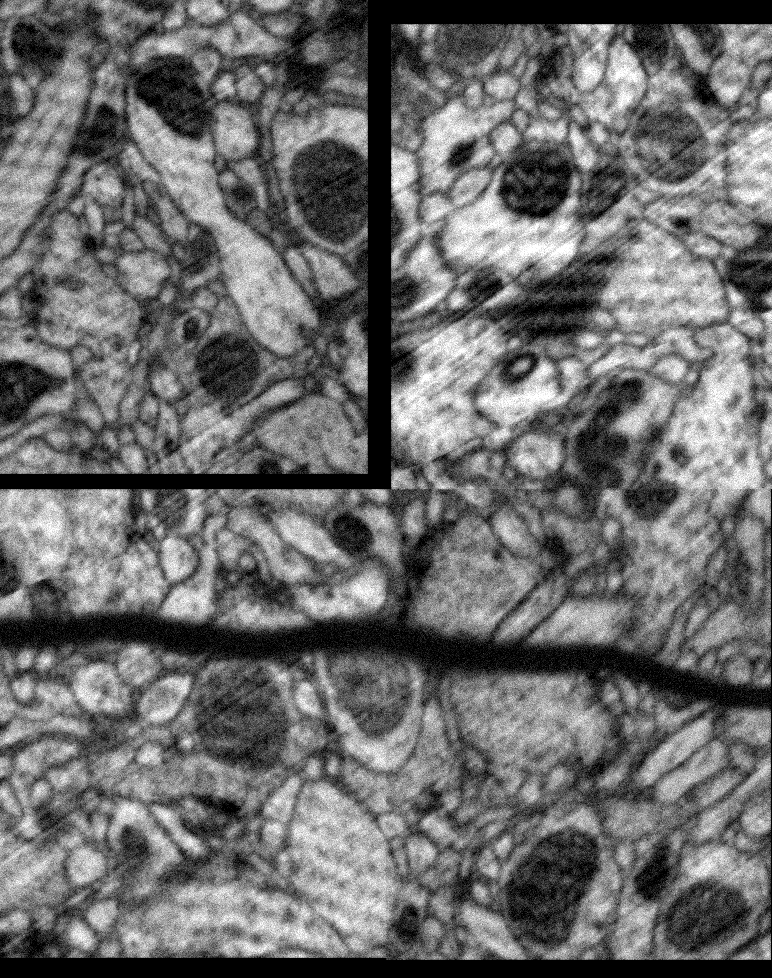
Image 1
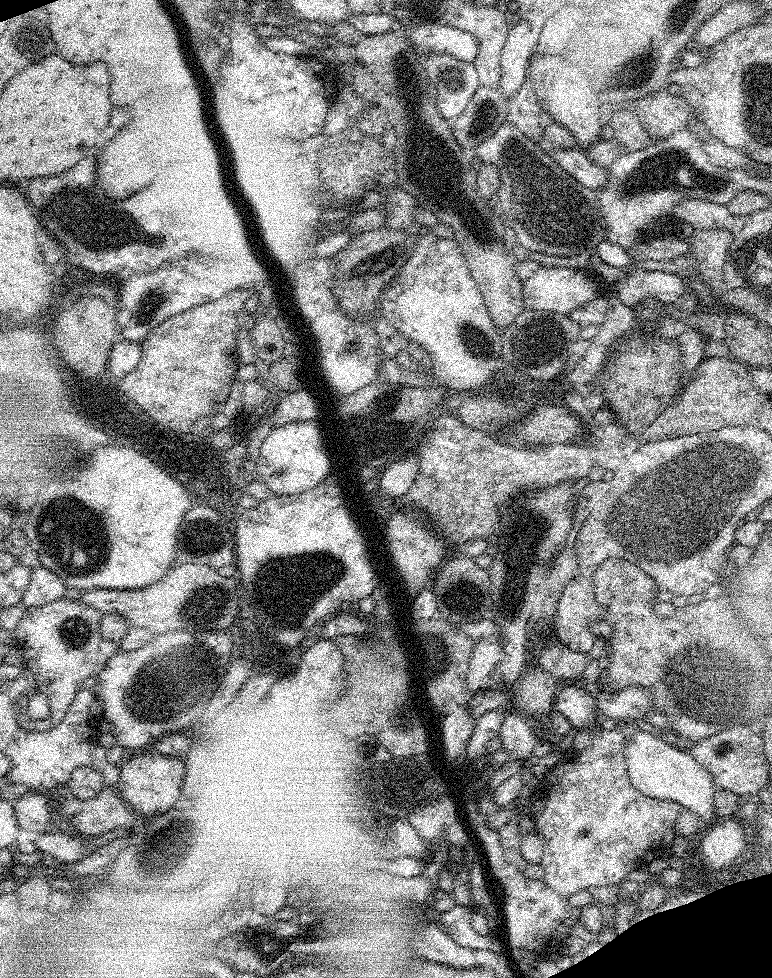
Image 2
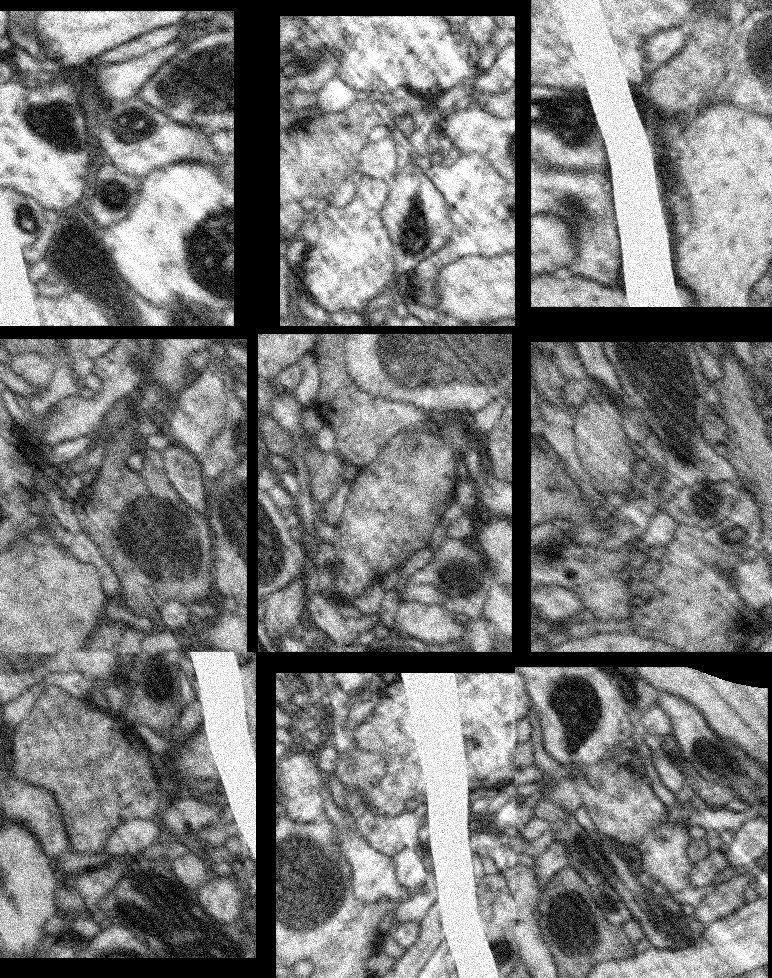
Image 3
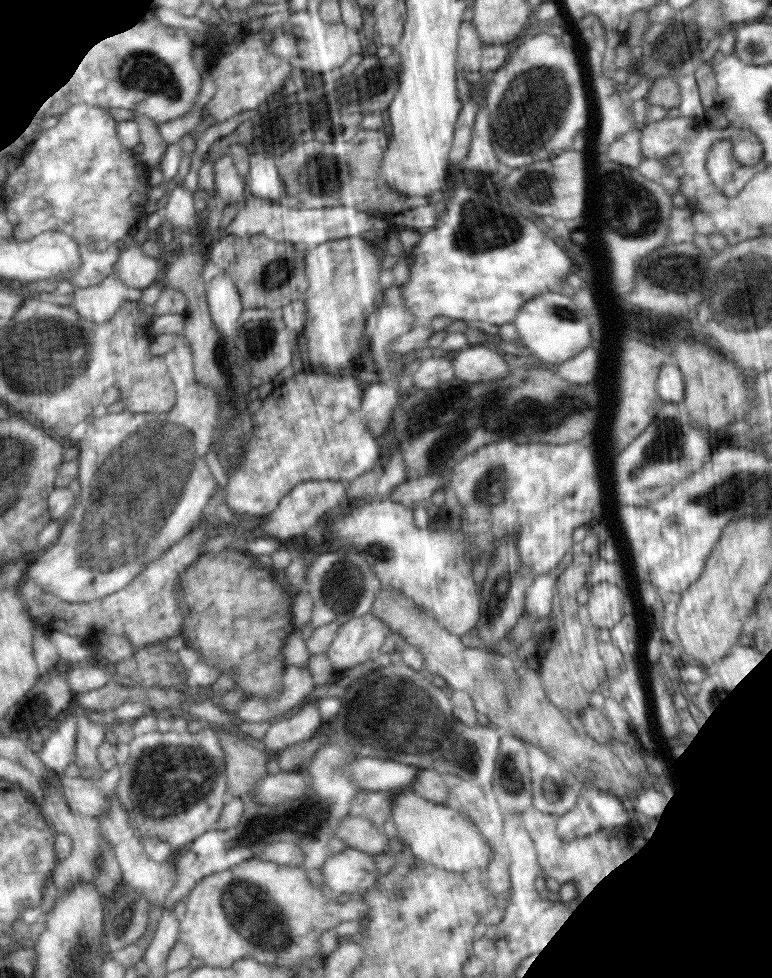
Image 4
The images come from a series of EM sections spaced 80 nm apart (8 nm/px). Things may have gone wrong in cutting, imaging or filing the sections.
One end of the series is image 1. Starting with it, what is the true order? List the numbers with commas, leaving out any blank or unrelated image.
1, 3, 4, 2

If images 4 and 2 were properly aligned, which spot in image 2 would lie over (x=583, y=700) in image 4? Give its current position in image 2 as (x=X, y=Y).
(x=362, y=134)

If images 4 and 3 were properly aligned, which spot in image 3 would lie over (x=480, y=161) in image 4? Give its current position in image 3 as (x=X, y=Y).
(x=127, y=74)

